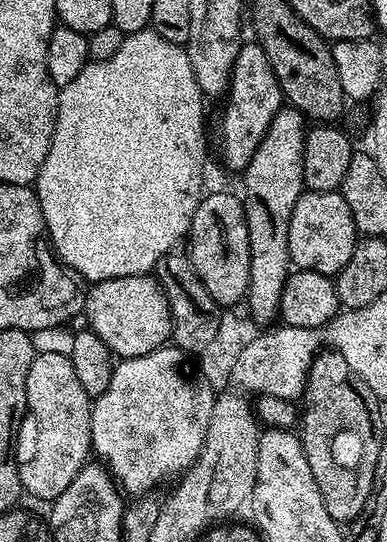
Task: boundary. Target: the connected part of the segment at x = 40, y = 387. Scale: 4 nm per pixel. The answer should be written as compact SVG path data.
M37 354L26 376L28 410L16 437L16 467L25 495L33 494L45 504L55 502L74 476L89 465L92 450L92 402L74 373L74 364L67 354Z

